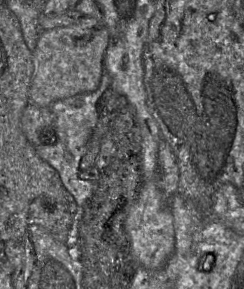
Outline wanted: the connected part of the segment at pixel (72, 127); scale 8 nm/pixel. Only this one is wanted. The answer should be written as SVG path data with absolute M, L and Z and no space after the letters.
M103 68L100 85L96 90L54 102L50 106L55 132L54 143L43 143L35 147L37 155L58 172L64 187L73 196L80 209L90 201L96 184L79 178L79 165L100 117L97 101L102 93L111 86L111 82L110 75Z

